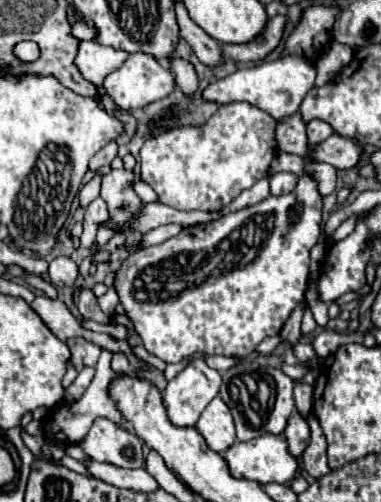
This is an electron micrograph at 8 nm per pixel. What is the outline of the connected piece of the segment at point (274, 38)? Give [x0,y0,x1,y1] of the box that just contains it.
[224,16,288,62]

